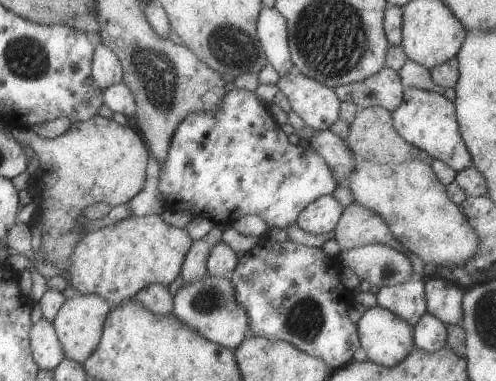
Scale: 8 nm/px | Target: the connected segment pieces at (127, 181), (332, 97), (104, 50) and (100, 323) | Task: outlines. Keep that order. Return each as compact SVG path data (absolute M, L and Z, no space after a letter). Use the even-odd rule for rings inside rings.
M96 115L87 121L72 123L70 130L56 138L45 139L30 129L14 127L11 130L19 142L26 142L36 153L39 167L44 170L40 184L40 208L30 225L40 229L41 254L46 263L60 268L65 274L71 265L71 254L88 232L81 232L78 216L84 208L106 203L130 203L142 190L147 177L150 151L143 136L129 124L120 125L113 119Z
M296 71L279 77L277 86L289 98L291 109L314 130L329 129L339 119L342 101L332 87Z
M91 33L89 39L95 46L92 61L92 76L102 90L123 82L123 66L120 59L107 46L102 44L99 33Z
M77 293L76 296L65 300L62 308L58 311L53 325L62 343L66 358L74 362L84 364L84 361L96 350L102 338L105 320L108 318L114 305L104 300L100 295L82 295Z

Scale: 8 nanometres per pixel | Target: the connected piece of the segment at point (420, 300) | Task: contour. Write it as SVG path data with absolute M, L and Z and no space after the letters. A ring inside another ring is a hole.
M412 278L405 283L382 287L377 293L378 305L391 310L412 326L427 313L424 278Z

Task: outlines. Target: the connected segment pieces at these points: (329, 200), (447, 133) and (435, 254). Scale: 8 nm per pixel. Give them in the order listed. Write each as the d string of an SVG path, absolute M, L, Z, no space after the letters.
M333 194L324 195L299 214L297 224L308 234L328 234L335 230L343 210Z
M430 86L428 89L406 87L401 105L391 112L394 128L411 145L441 160L456 172L473 166L473 158L460 134L455 102L444 97L442 91Z
M358 160L354 170L347 176L347 188L350 188L354 200L368 210L380 214L390 232L411 253L417 254L426 266L454 264L473 259L479 246L479 238L469 225L462 209L451 201L446 187L434 174L432 167L422 161L382 164Z

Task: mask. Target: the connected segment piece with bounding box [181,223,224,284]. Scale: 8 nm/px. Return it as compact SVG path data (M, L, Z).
M216 223L214 228L200 240L193 241L192 248L186 255L181 268L185 284L195 283L207 274L207 260L210 251L216 244L223 240L222 224Z

